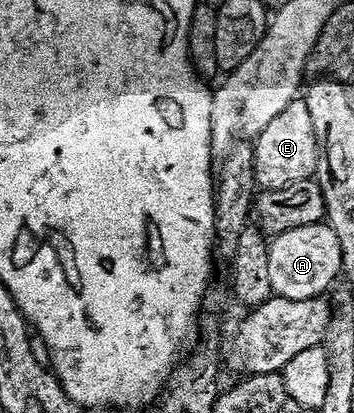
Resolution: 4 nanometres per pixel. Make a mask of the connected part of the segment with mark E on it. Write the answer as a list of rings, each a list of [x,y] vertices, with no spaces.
[[[304,99],[292,100],[252,141],[253,165],[255,166],[255,182],[257,188],[282,188],[291,186],[291,182],[303,182],[310,179],[317,170],[319,145],[317,135],[311,126],[311,114],[307,110]]]

